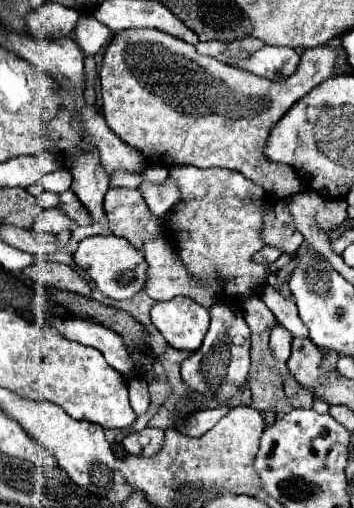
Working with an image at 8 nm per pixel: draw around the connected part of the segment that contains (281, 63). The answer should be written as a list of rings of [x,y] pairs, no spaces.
[[[264,45],[248,61],[240,61],[238,65],[240,69],[246,69],[270,81],[284,81],[294,73],[298,63],[300,63],[300,53],[296,49]]]

